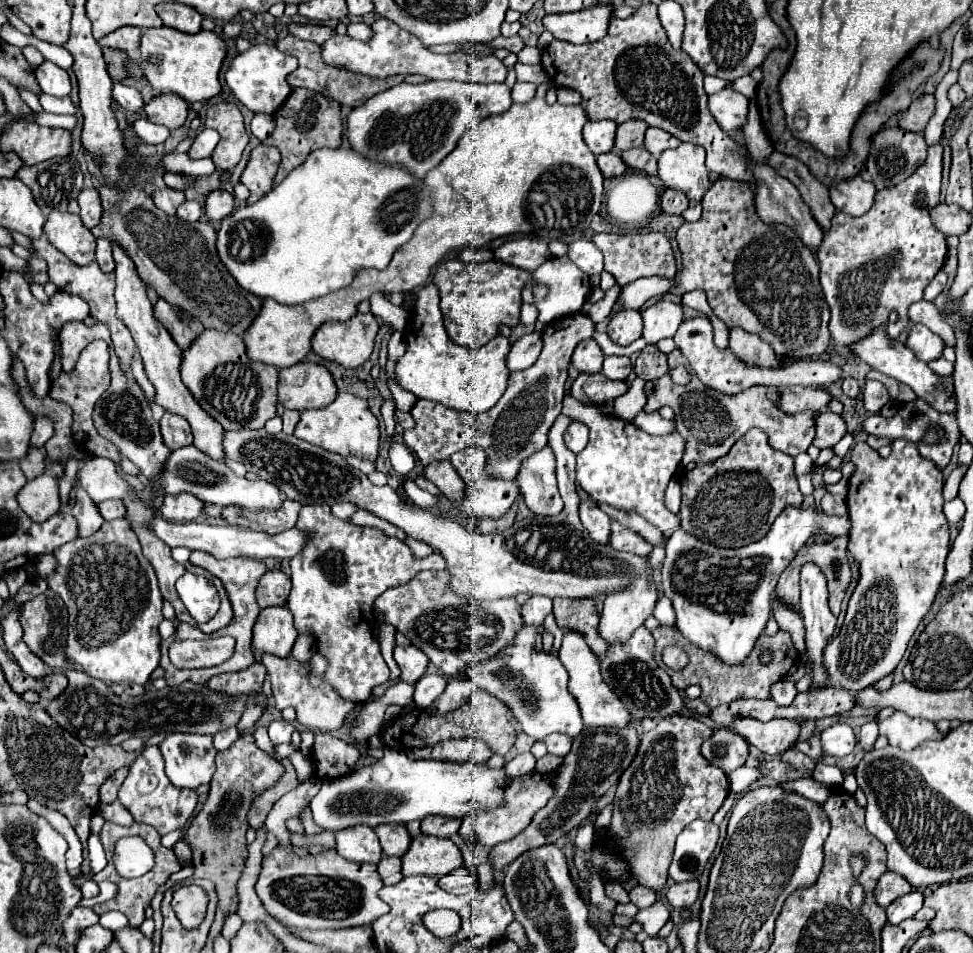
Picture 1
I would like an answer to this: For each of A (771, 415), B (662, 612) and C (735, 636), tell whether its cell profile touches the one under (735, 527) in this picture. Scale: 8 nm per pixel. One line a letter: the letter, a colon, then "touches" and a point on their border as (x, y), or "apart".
A: touches (745, 434)
B: apart
C: touches (738, 546)

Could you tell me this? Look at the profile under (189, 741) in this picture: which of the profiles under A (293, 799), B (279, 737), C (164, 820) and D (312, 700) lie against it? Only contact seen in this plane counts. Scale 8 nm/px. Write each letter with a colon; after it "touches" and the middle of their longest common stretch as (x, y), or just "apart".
A: apart
B: apart
C: touches (167, 775)
D: apart

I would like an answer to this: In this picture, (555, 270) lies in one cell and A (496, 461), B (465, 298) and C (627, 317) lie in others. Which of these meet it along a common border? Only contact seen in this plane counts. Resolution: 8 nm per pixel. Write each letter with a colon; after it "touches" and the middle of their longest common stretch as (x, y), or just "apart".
A: touches (564, 316)
B: touches (522, 290)
C: apart

